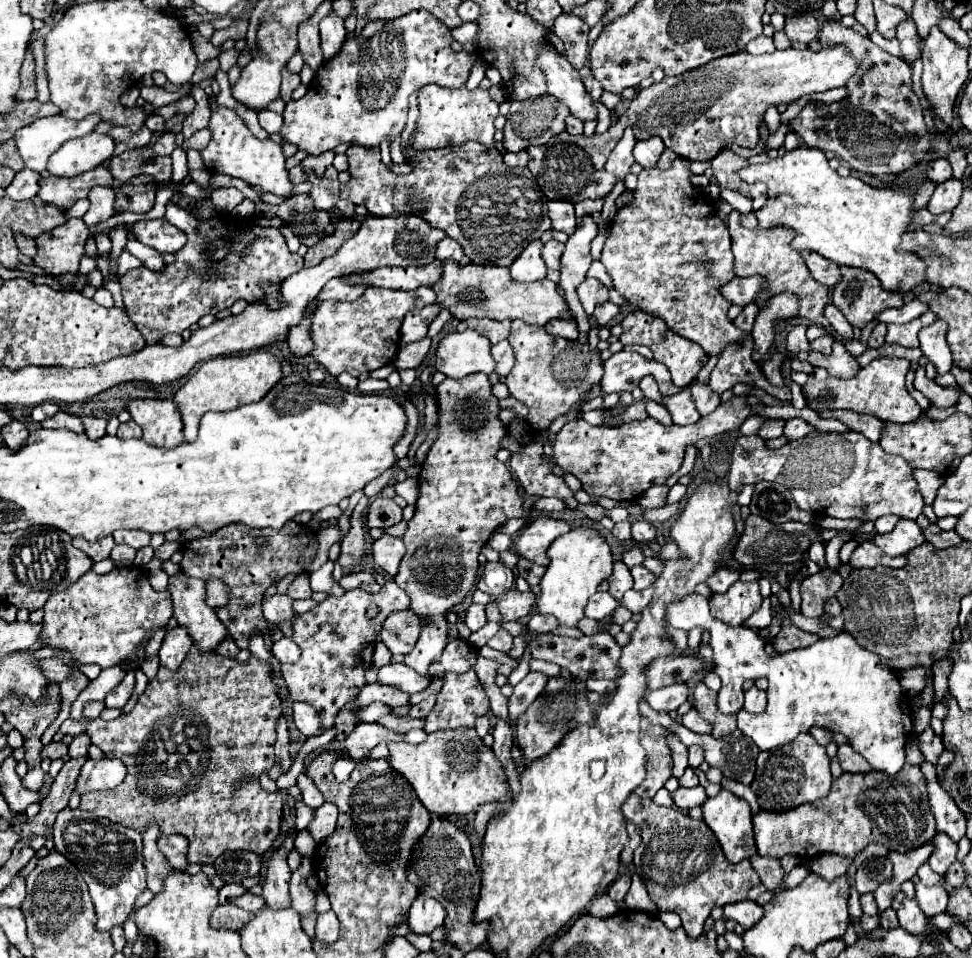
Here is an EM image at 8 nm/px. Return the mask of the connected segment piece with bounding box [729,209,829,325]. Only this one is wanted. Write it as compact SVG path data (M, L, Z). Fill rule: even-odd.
M733 209L729 213L729 235L731 235L731 243L733 243L733 255L735 255L735 275L737 277L763 275L769 281L769 287L755 301L757 305L763 305L765 299L773 297L775 293L791 291L799 297L799 317L807 319L809 323L827 325L823 307L829 303L829 289L811 277L811 271L807 269L801 253L791 249L795 231L791 231L789 227L747 229L741 225L741 213L737 209Z

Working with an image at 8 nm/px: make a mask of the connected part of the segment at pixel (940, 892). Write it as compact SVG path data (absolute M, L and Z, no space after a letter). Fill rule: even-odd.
M917 883L915 885L915 891L917 891L917 901L919 901L919 907L921 911L927 915L927 917L933 917L937 913L943 913L947 909L947 901L949 901L949 893L935 885L935 887L927 887L923 883Z

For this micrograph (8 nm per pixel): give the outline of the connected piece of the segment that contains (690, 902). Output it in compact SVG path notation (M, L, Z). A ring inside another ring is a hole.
M637 793L627 797L621 811L637 825L643 839L635 851L635 873L647 885L647 893L657 905L659 913L677 913L689 937L697 939L703 933L703 923L711 915L713 907L743 901L747 899L747 891L761 883L759 875L753 871L753 865L749 867L749 859L731 865L725 859L713 831L709 831L709 827L687 827L689 817L683 811L655 805L653 799L641 799ZM697 857L699 867L695 867ZM729 867L731 873L727 873Z

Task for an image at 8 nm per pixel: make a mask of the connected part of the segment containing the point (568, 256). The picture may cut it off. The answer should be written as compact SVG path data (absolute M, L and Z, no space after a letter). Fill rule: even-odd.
M583 217L577 231L565 243L565 251L561 255L561 269L559 269L561 271L559 287L565 291L565 299L573 315L577 315L577 325L581 335L589 335L591 325L589 325L589 317L585 315L579 303L575 287L587 277L589 265L593 261L589 255L589 245L595 239L595 235L597 235L597 223L593 221L593 217Z

